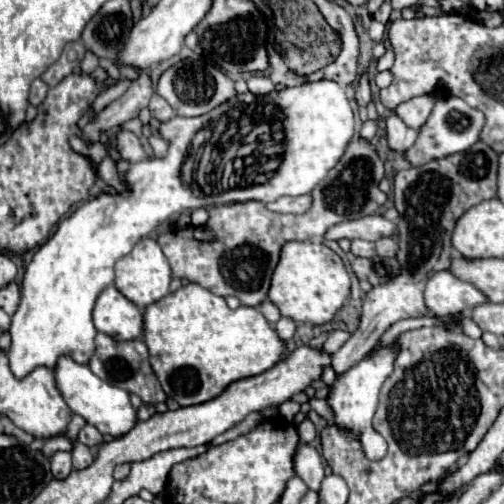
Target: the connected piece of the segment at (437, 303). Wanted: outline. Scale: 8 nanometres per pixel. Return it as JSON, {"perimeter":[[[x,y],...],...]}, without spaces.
{"perimeter":[[[450,271],[434,273],[424,291],[424,303],[434,315],[450,315],[458,311],[470,311],[484,303],[486,297],[470,283],[456,279]]]}

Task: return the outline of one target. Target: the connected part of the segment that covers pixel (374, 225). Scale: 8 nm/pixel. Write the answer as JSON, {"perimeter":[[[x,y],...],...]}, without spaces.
{"perimeter":[[[376,213],[376,215],[362,217],[362,219],[352,219],[352,221],[338,223],[334,227],[330,227],[330,231],[326,231],[324,239],[338,241],[338,239],[346,237],[346,239],[376,241],[380,237],[390,237],[394,233],[396,233],[396,225]]]}

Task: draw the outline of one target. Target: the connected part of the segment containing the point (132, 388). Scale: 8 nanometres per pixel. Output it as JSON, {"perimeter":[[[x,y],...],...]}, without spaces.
{"perimeter":[[[106,333],[96,335],[96,351],[90,359],[90,369],[106,383],[114,387],[122,387],[128,393],[136,393],[142,403],[146,405],[158,405],[166,401],[166,393],[162,391],[150,363],[148,363],[148,347],[144,345],[142,339],[132,339],[132,341],[116,341]]]}

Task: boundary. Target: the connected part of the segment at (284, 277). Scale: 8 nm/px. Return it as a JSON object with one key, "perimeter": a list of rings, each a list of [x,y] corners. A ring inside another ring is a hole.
{"perimeter":[[[288,241],[282,247],[280,263],[272,275],[272,285],[268,291],[270,301],[280,309],[282,317],[322,325],[336,315],[336,311],[342,307],[348,295],[350,295],[348,271],[342,259],[324,243]]]}

